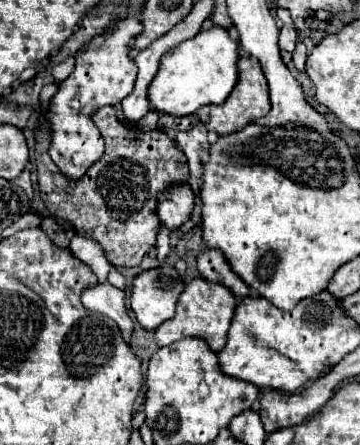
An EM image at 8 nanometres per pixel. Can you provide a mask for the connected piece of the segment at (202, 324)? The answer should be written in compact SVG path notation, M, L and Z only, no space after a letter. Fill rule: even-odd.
M194 278L178 298L176 316L166 320L156 330L156 344L168 346L184 336L196 336L196 338L204 338L214 352L220 352L222 346L226 346L226 334L228 334L228 328L230 328L230 322L234 316L236 302L238 302L238 298L234 298L234 294L230 294L230 288L214 284L206 278Z

